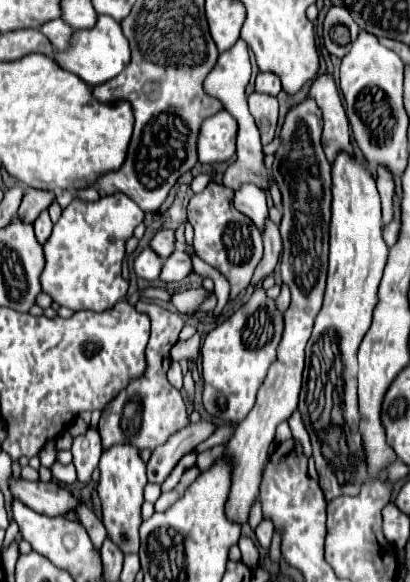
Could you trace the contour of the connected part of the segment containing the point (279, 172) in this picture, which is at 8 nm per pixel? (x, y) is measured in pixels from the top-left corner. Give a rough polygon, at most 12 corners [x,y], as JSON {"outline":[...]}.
{"outline":[[315,102],[289,108],[271,166],[283,196],[277,358],[227,444],[227,516],[259,496],[275,428],[297,410],[321,308],[331,164]]}

